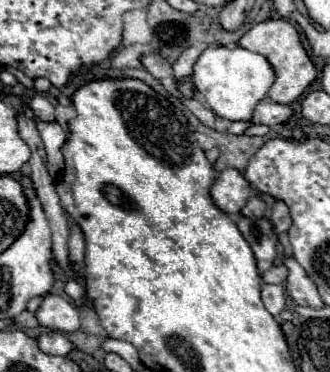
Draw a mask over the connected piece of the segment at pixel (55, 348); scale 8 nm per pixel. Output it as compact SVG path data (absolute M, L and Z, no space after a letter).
M46 331L46 333L40 333L36 337L38 341L38 347L40 351L48 353L48 355L68 355L72 351L72 343L58 331Z

